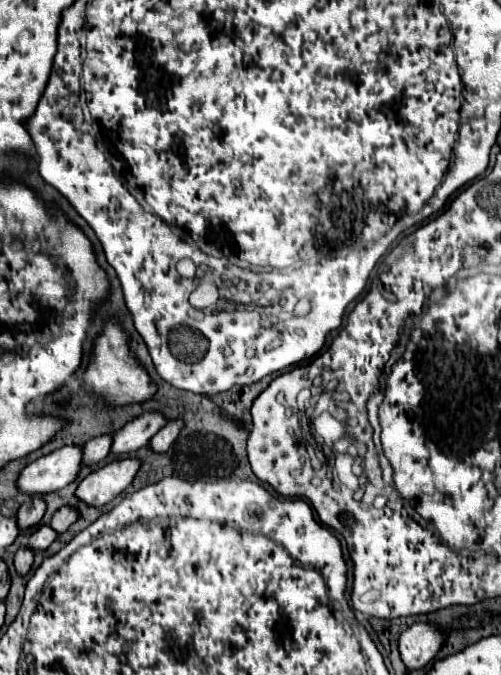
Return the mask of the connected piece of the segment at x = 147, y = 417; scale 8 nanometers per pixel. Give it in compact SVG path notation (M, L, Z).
M151 410L143 412L141 416L129 420L121 430L115 432L113 436L113 452L135 452L137 448L145 446L159 428L167 424L167 418L163 412Z

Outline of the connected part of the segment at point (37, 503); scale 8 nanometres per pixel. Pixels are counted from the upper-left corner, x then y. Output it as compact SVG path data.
M35 496L31 498L31 502L25 502L19 512L17 512L17 522L19 522L19 528L25 530L25 528L31 528L35 524L39 524L39 520L43 518L47 510L47 504L41 496Z

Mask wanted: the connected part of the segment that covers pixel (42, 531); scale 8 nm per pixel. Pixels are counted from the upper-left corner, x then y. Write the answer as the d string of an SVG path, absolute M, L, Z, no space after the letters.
M43 524L43 526L39 526L39 528L31 534L27 546L29 546L29 548L35 548L35 550L45 550L55 538L57 538L57 532L55 532L49 524Z

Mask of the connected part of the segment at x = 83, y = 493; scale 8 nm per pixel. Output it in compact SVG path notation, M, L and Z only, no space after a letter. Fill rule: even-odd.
M123 458L105 464L103 468L91 472L85 480L81 480L77 488L77 498L87 502L89 506L109 504L117 494L121 494L135 478L141 468L141 460Z

